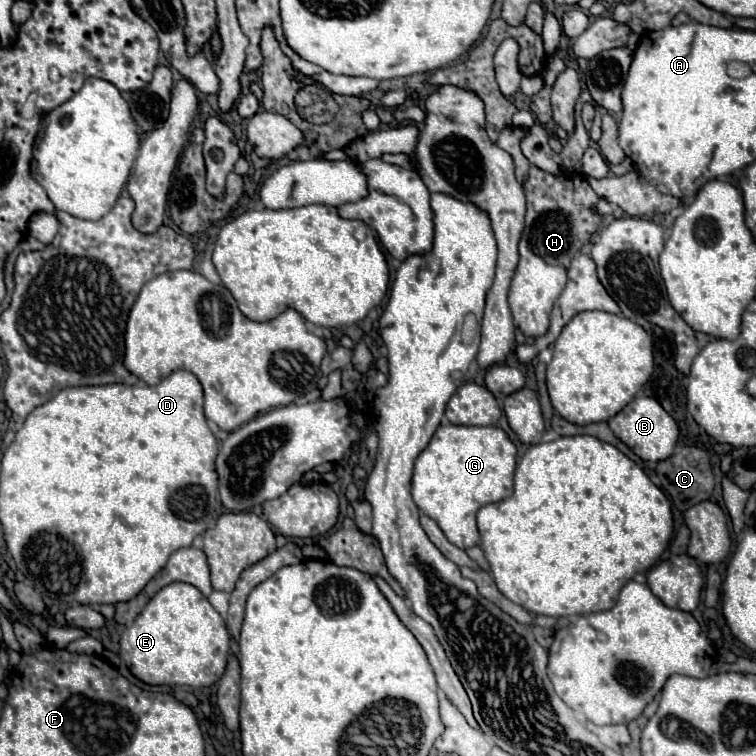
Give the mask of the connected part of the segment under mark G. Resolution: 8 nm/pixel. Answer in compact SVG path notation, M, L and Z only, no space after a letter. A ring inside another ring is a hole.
M444 423L414 463L412 497L418 509L438 523L450 543L466 549L480 539L476 511L486 503L498 503L510 497L514 467L516 447L504 429Z

